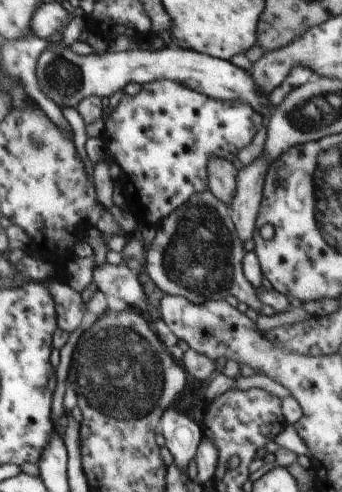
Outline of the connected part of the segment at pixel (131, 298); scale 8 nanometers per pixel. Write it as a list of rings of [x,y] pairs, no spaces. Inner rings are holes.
[[[123,261],[120,265],[98,265],[93,270],[93,281],[106,297],[116,297],[126,302],[129,308],[137,309],[138,305],[148,301],[143,285]]]

